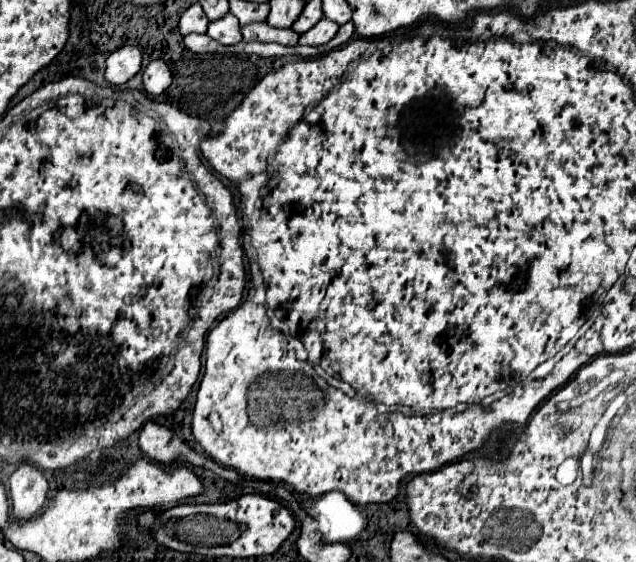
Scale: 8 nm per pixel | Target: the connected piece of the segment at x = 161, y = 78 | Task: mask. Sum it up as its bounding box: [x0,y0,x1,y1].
[143,58,171,96]

